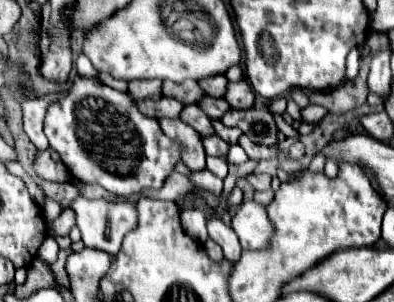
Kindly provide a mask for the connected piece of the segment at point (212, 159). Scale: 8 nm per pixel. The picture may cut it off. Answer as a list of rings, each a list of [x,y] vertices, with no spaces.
[[[209,156],[207,158],[207,168],[217,174],[219,178],[227,176],[227,160],[225,158],[217,158],[217,156]]]

